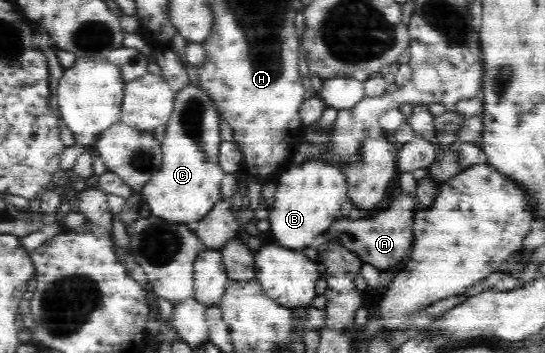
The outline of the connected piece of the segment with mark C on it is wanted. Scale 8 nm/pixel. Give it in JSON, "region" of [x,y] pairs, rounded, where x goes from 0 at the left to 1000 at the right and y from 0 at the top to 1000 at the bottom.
{"region":[[[341,241],[323,258],[319,317],[303,360],[295,479],[261,533],[275,603],[314,632],[352,640],[407,567],[406,530],[417,493],[402,462],[407,411],[404,320],[389,275],[365,244]]]}

